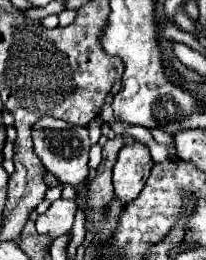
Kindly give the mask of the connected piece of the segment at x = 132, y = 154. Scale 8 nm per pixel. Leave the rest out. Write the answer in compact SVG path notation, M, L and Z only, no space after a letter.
M135 142L133 146L123 146L119 150L117 164L113 166L113 188L121 204L129 204L139 196L151 168L153 160L145 144Z

